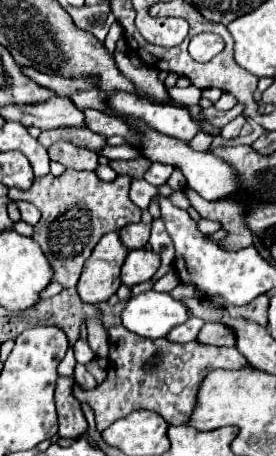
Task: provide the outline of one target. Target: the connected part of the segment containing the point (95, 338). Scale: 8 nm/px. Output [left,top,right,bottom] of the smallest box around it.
[86,317,108,357]

